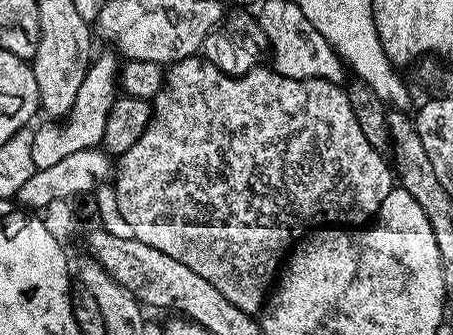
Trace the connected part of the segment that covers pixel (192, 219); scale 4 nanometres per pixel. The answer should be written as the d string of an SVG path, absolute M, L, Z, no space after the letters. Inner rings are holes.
M202 56L186 57L174 62L166 70L163 86L153 99L153 114L147 124L147 130L129 147L129 151L118 154L117 170L114 172L115 209L119 217L128 225L130 236L141 243L149 243L149 247L157 247L157 251L177 259L177 263L185 263L189 271L201 275L233 303L241 311L252 315L262 310L288 256L289 250L306 234L320 227L359 227L370 222L385 203L385 195L393 188L393 169L385 160L380 150L374 149L365 139L361 127L357 123L357 115L353 115L353 107L349 103L346 92L340 86L317 79L289 79L276 73L274 68L255 69L244 77L230 77L230 72L219 70L213 63Z

